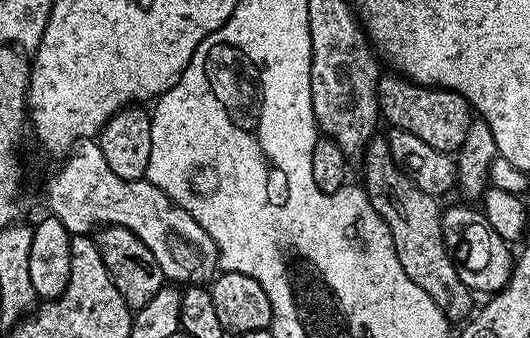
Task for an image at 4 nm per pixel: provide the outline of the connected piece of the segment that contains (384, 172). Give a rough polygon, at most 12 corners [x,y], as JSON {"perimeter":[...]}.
{"perimeter":[[384,137],[363,151],[369,203],[403,272],[450,320],[474,313],[441,231],[442,207]]}

